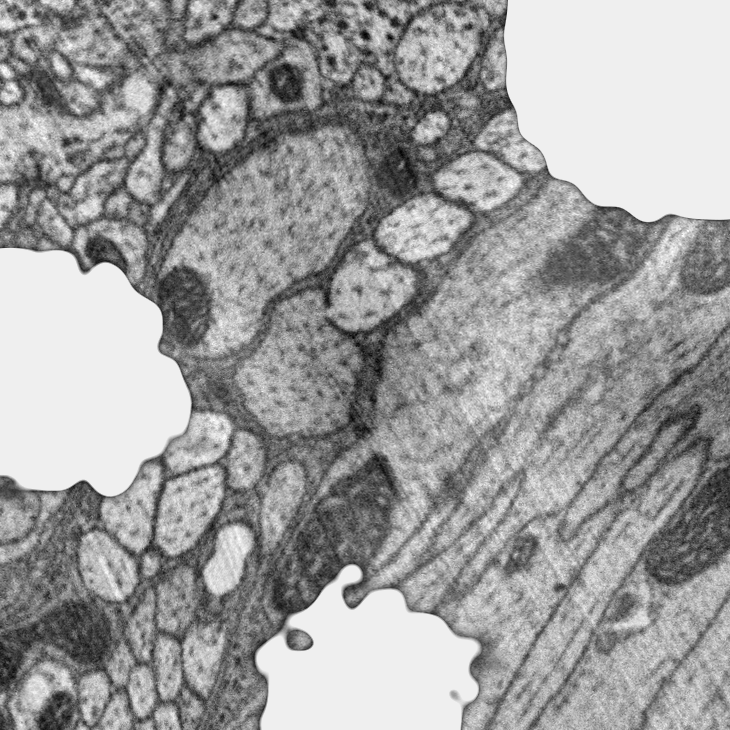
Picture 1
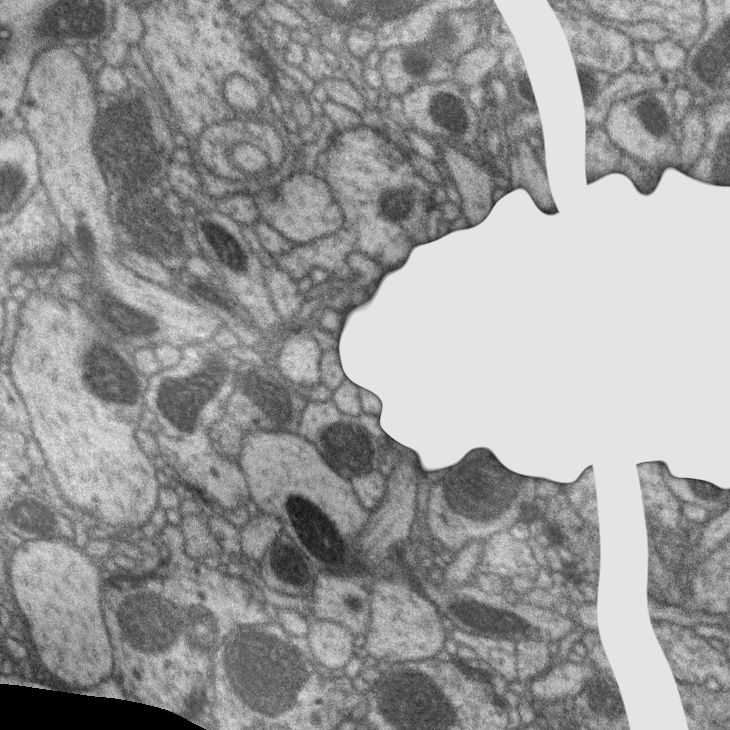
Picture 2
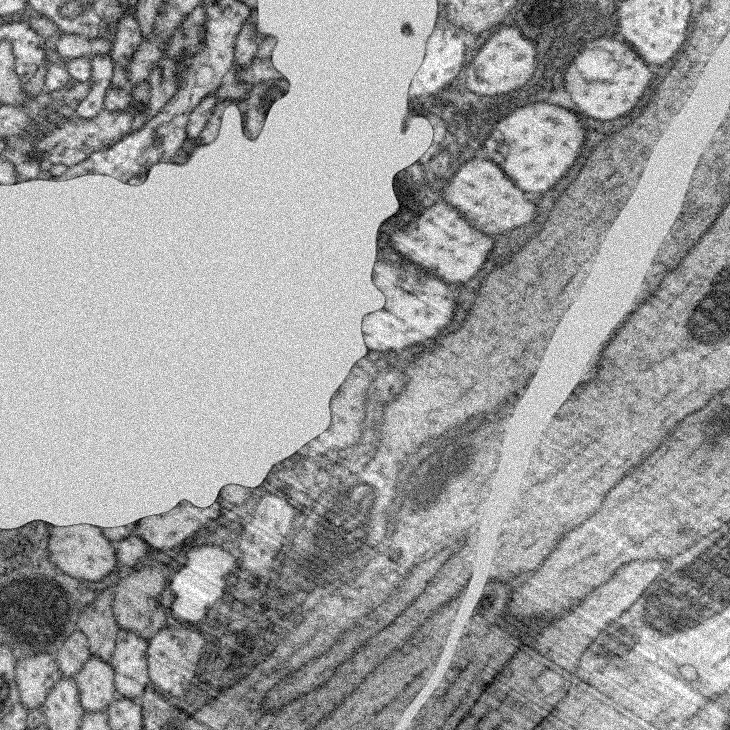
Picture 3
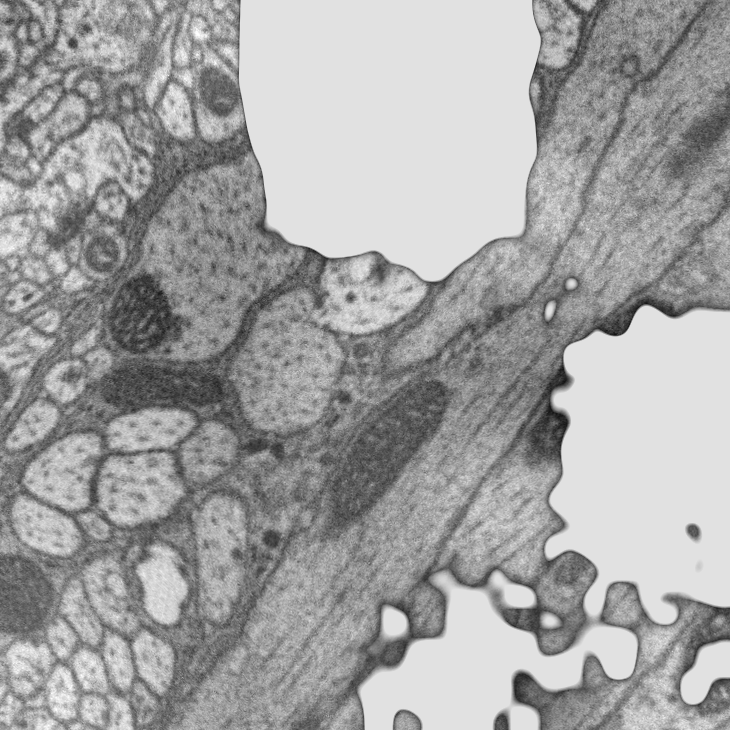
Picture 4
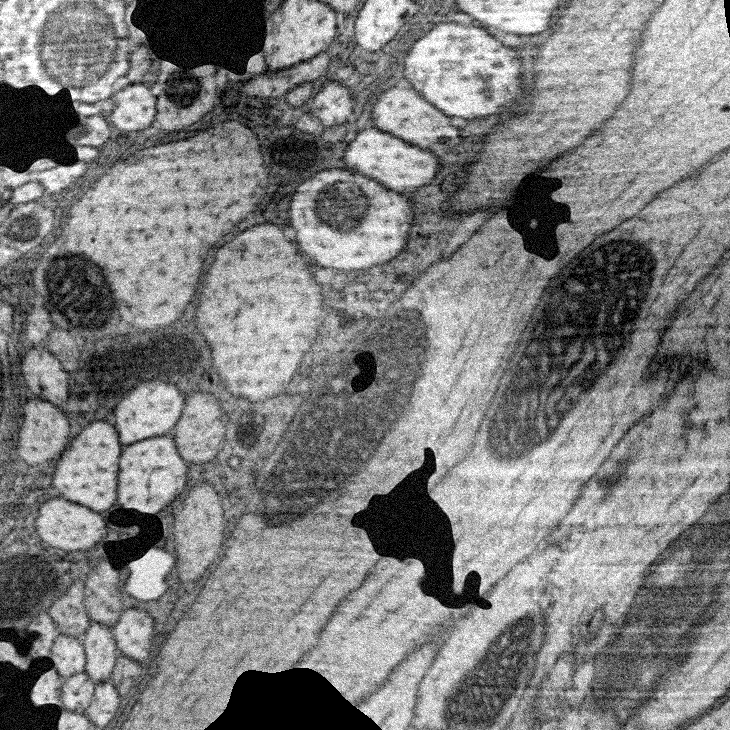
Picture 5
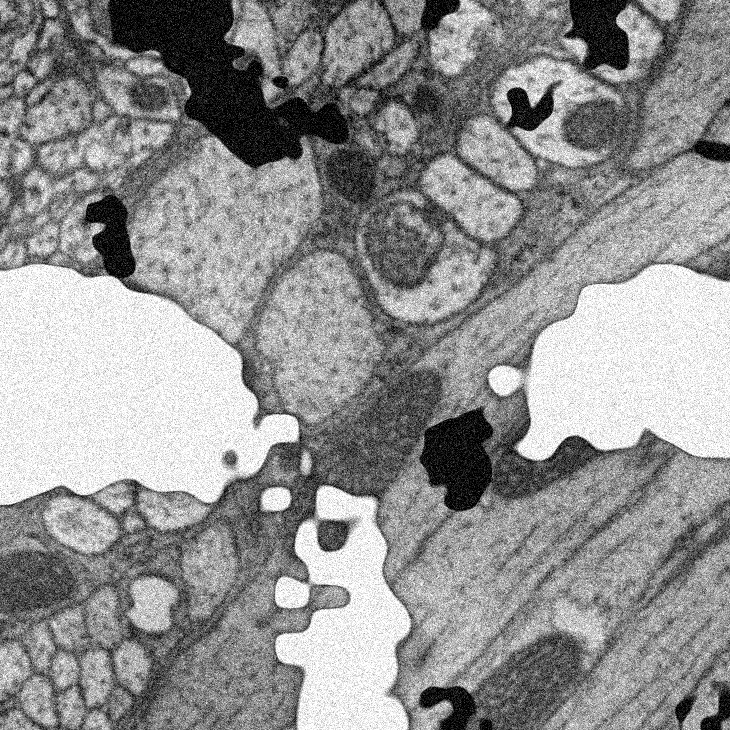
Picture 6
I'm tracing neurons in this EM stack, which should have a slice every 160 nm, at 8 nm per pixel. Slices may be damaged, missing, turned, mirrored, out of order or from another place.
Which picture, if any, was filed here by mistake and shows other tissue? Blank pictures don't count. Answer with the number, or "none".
2

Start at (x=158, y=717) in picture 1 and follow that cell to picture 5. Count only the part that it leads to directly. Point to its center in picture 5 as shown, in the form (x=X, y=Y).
(x=104, y=706)

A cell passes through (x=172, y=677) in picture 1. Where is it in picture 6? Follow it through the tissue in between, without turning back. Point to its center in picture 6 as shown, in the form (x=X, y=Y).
(x=96, y=680)

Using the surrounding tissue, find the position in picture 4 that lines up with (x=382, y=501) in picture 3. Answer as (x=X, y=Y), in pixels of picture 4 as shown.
(x=337, y=471)

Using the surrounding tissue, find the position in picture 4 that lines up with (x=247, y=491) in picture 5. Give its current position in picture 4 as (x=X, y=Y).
(x=273, y=539)

